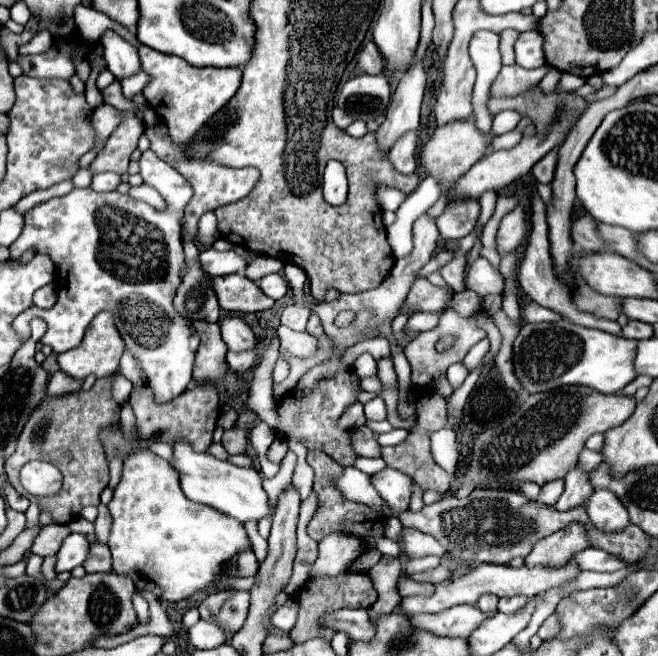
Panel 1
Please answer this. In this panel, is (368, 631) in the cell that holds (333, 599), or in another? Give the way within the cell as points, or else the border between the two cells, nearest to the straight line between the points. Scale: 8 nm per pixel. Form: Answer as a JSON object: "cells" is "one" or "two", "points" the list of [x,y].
{"cells":"two","points":[[334,632],[331,631],[329,628],[321,627],[320,618],[323,615],[344,608],[363,608],[368,610]]}

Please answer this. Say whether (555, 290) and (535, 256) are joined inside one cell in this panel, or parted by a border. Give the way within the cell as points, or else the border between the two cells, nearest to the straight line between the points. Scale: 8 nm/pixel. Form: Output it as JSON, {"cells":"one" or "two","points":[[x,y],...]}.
{"cells":"one","points":[[548,274]]}

